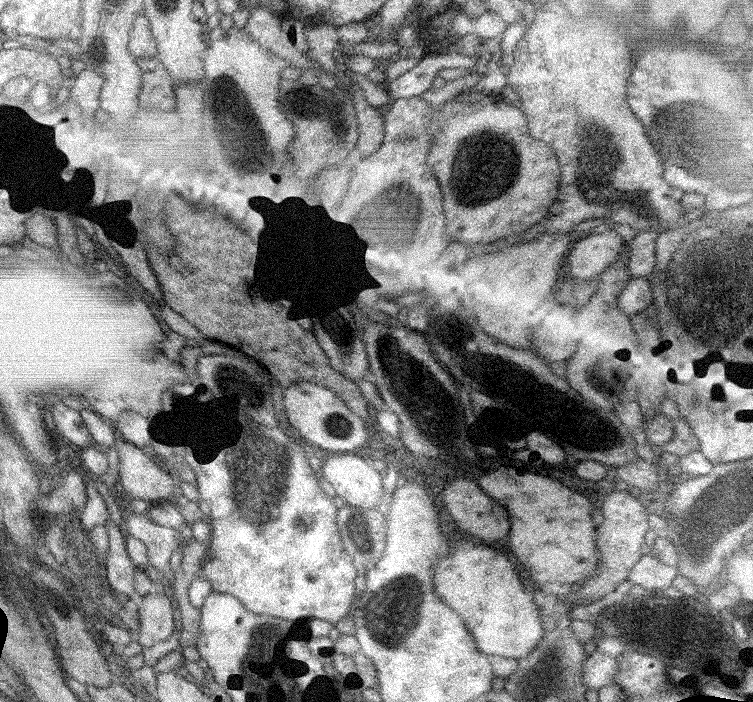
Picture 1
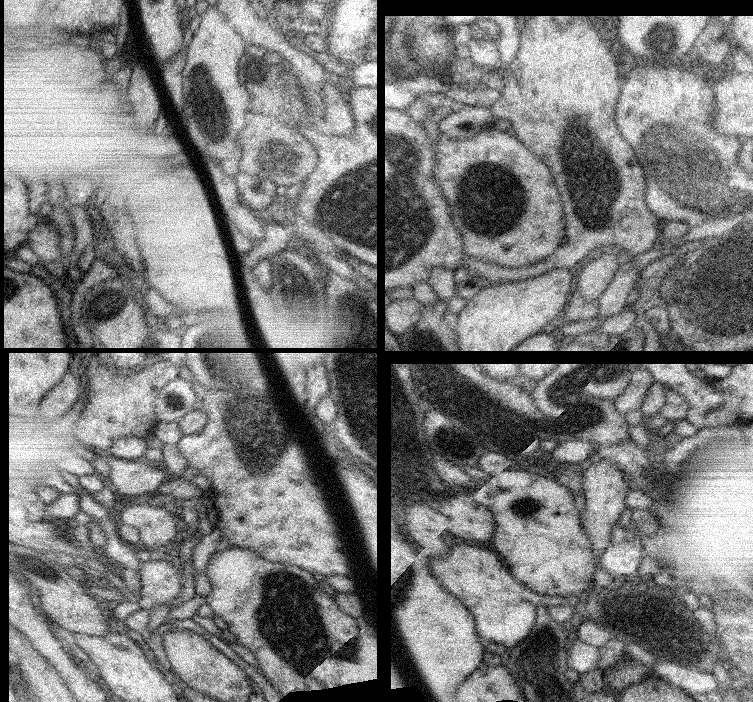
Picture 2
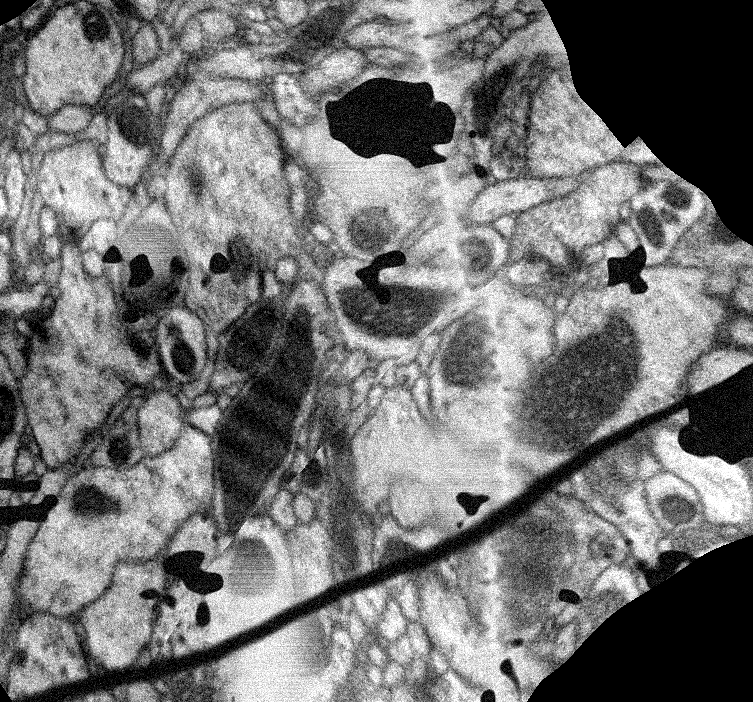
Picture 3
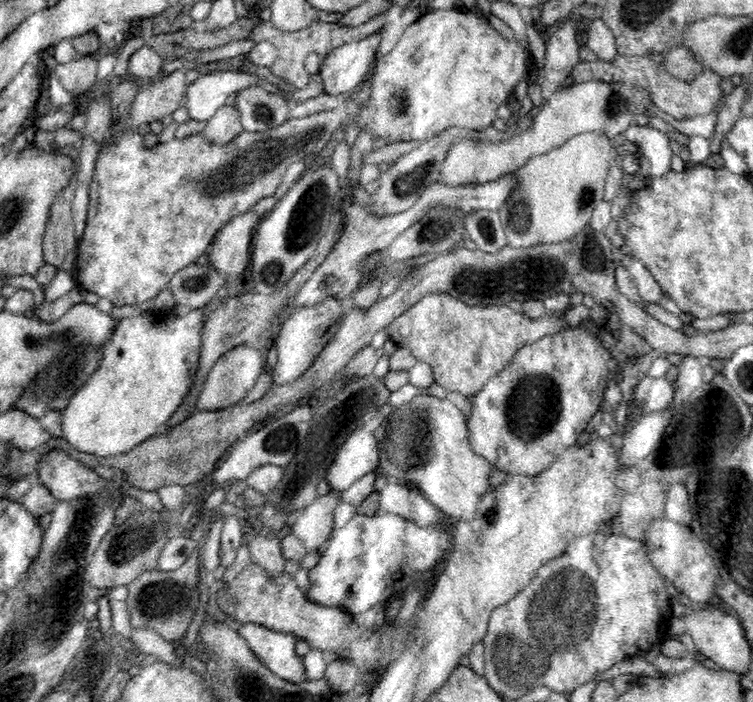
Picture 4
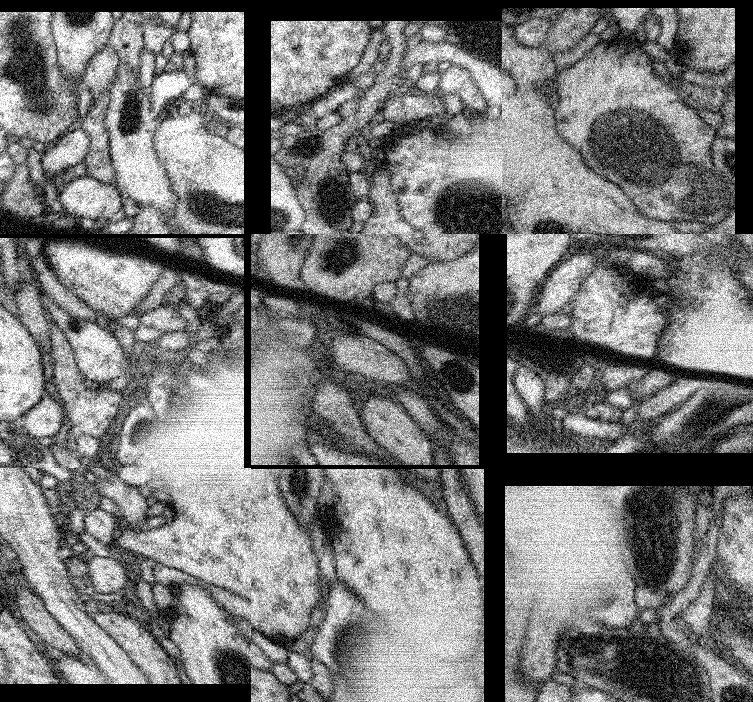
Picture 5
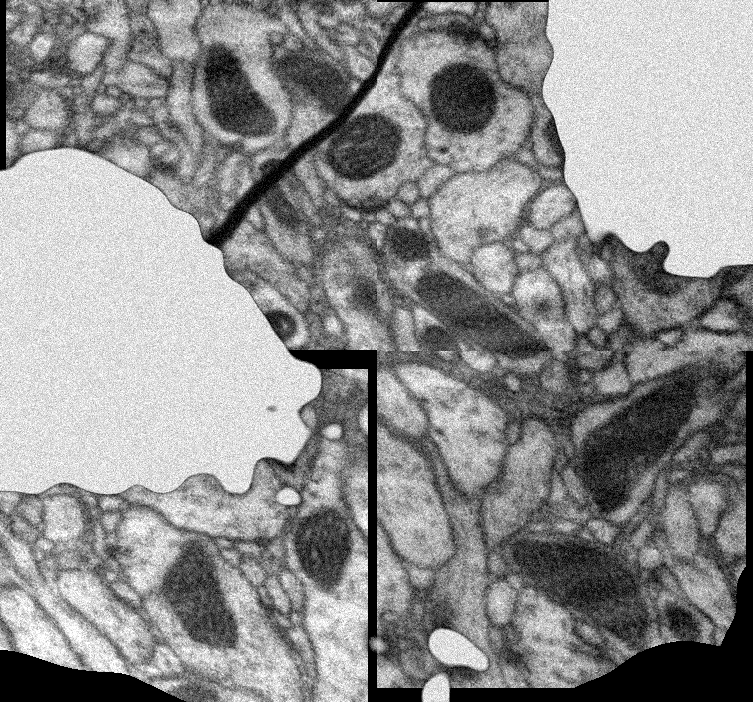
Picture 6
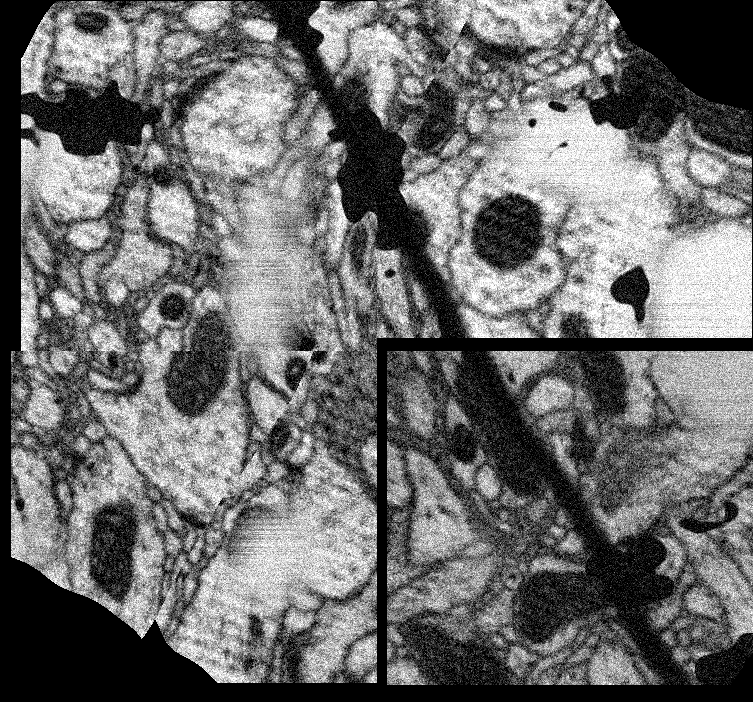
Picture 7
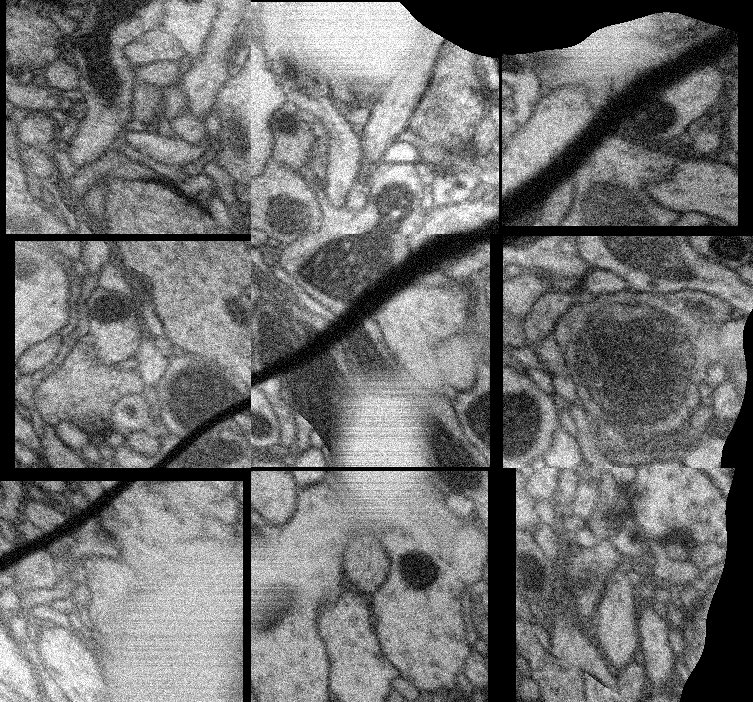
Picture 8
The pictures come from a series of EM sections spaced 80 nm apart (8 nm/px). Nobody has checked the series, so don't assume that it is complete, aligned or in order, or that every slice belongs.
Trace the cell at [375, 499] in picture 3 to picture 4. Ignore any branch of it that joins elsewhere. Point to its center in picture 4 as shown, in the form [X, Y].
[425, 443]

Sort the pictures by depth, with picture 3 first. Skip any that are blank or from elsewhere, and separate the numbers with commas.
3, 8, 2, 1, 6, 7, 5, 4

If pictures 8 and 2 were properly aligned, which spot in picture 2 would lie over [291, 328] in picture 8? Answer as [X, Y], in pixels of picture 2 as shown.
[317, 282]

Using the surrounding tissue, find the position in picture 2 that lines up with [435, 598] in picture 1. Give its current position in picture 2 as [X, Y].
[429, 582]

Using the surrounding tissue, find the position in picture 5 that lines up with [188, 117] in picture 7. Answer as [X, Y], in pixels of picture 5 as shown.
[62, 260]

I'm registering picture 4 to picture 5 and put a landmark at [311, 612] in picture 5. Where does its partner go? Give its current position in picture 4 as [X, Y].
[104, 295]

